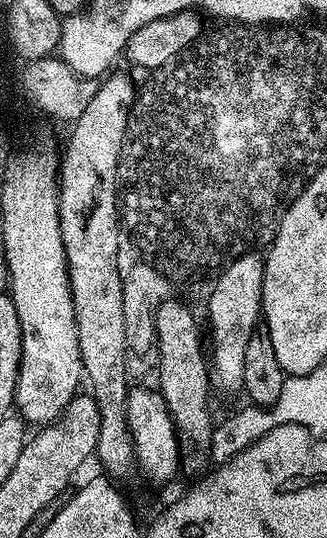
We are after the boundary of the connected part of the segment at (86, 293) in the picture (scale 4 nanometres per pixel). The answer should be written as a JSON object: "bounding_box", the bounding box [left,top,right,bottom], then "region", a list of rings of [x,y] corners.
{"bounding_box":[59,72,137,481],"region":[[[118,72],[108,75],[98,85],[96,96],[85,108],[85,112],[70,125],[71,137],[67,149],[62,149],[59,165],[59,225],[61,242],[67,259],[67,273],[71,283],[73,310],[77,322],[77,342],[83,359],[83,375],[91,383],[100,410],[100,434],[94,455],[103,463],[103,468],[112,481],[127,480],[137,472],[137,457],[133,438],[127,421],[127,394],[129,377],[126,370],[126,340],[124,307],[122,306],[122,284],[124,274],[119,273],[119,232],[121,212],[117,207],[117,189],[120,187],[119,155],[127,133],[127,123],[136,103],[136,87],[130,78]]]}

